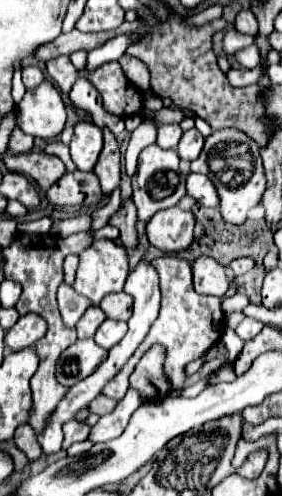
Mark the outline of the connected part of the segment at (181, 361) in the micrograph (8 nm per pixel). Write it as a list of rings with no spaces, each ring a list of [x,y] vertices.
[[[161,256],[157,260],[153,260],[153,266],[159,272],[161,278],[161,310],[157,320],[153,322],[149,334],[145,336],[145,342],[139,344],[139,348],[133,352],[133,356],[127,360],[127,364],[115,374],[115,378],[111,378],[111,382],[107,382],[107,386],[101,390],[101,394],[121,400],[129,388],[129,376],[133,372],[133,368],[137,366],[137,362],[141,360],[141,356],[153,346],[153,344],[161,344],[167,352],[165,358],[165,374],[169,376],[169,382],[175,388],[183,388],[185,384],[185,366],[197,358],[201,358],[213,344],[219,342],[223,330],[225,330],[225,316],[221,310],[221,304],[225,298],[233,296],[237,292],[237,284],[231,284],[227,294],[217,298],[217,296],[203,296],[197,294],[193,290],[193,280],[191,280],[191,264],[183,258],[177,256]]]

